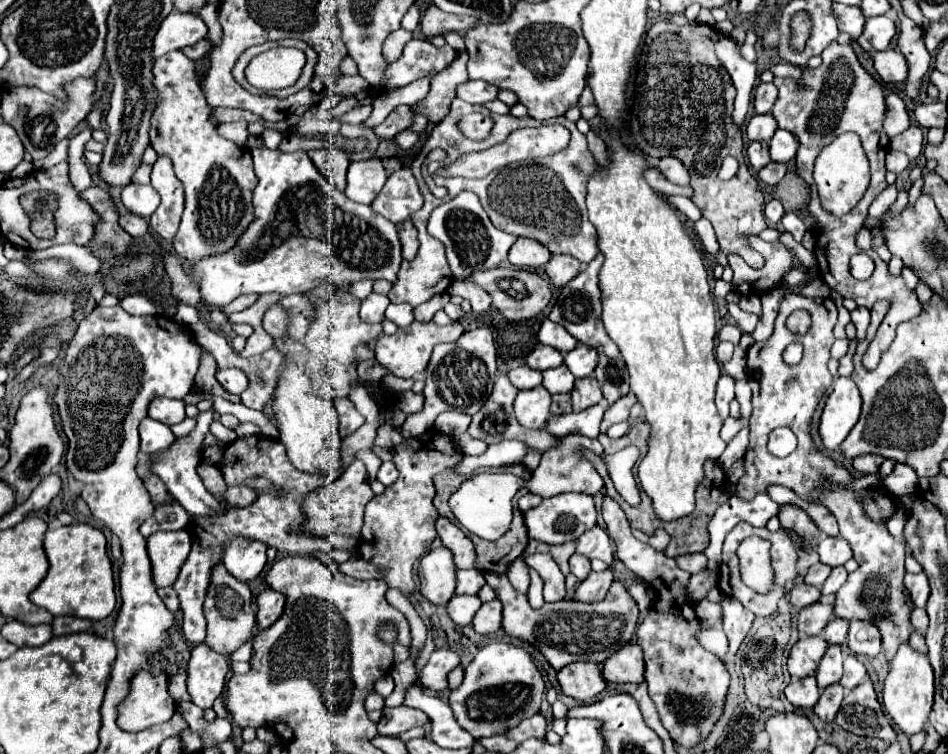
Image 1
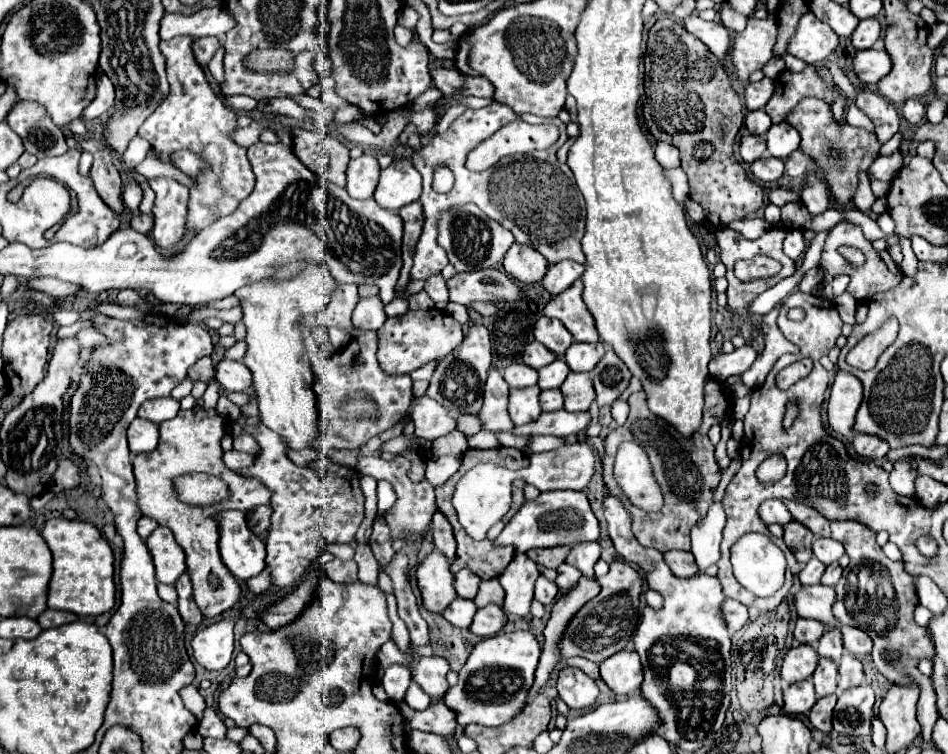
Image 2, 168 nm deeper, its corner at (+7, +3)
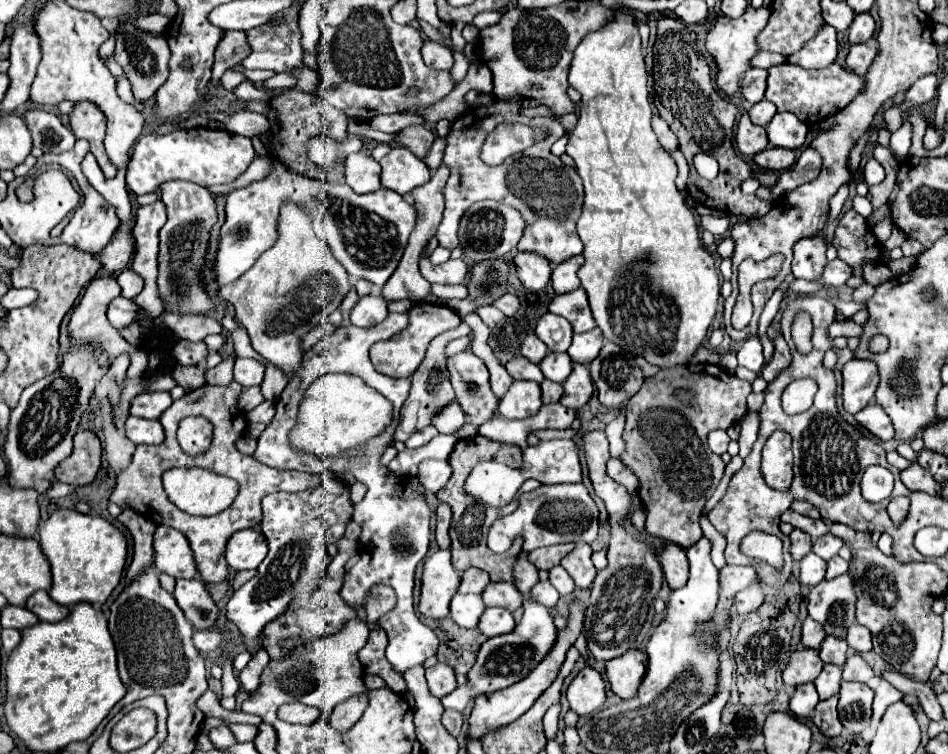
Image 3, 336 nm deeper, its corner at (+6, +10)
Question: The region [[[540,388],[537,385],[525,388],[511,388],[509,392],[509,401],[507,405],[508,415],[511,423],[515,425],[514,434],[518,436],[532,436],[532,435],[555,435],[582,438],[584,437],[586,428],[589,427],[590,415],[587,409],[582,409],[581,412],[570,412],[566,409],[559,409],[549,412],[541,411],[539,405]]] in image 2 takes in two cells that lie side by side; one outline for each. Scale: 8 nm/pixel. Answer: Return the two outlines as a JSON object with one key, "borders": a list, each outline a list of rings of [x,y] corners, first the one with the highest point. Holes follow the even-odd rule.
{"borders":[[[[537,385],[525,388],[511,388],[507,405],[511,423],[522,426],[538,419],[541,413],[539,405],[540,388]]],[[[563,408],[543,412],[532,423],[515,426],[513,432],[518,436],[560,435],[565,438],[568,436],[582,438],[591,423],[590,417],[587,409],[582,409],[581,412],[570,412]]]]}

